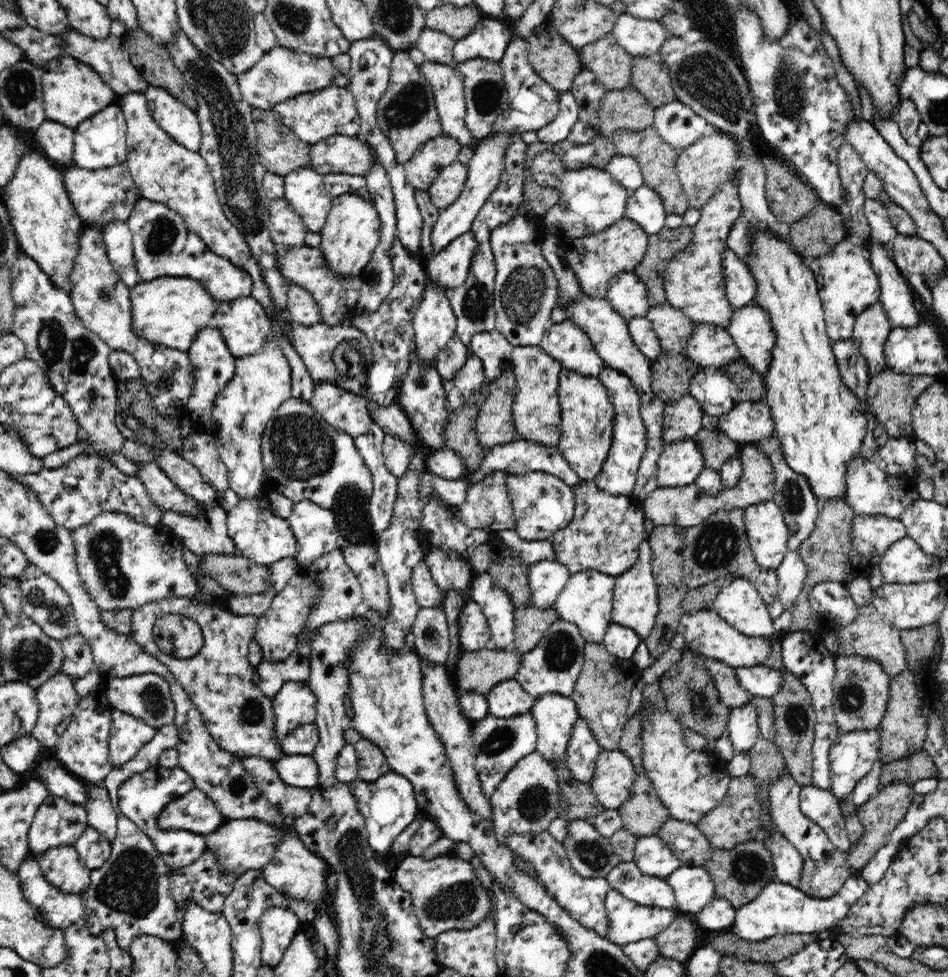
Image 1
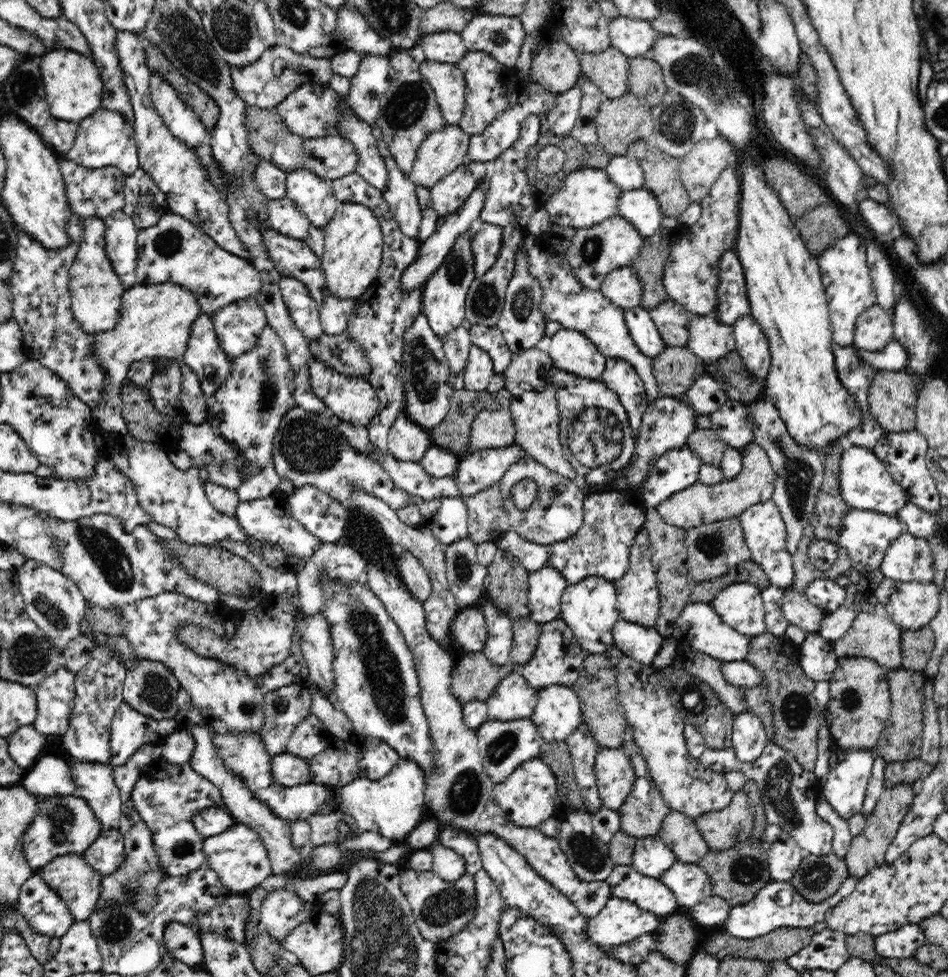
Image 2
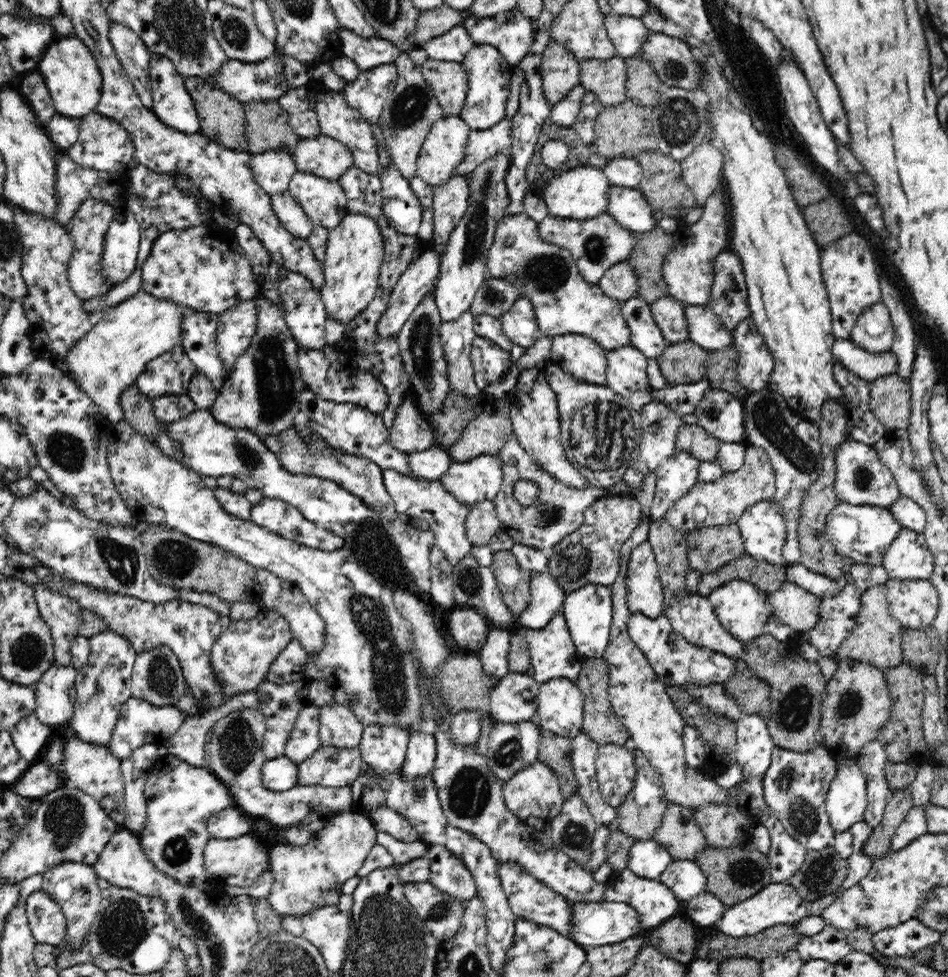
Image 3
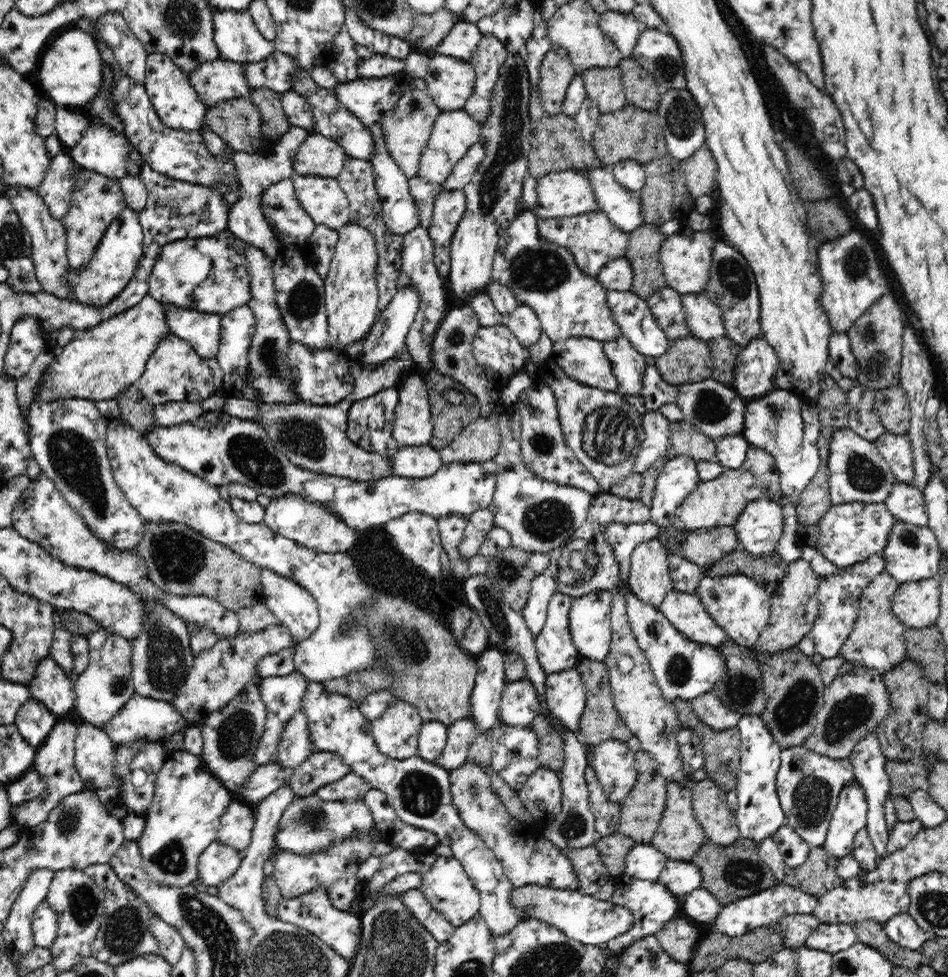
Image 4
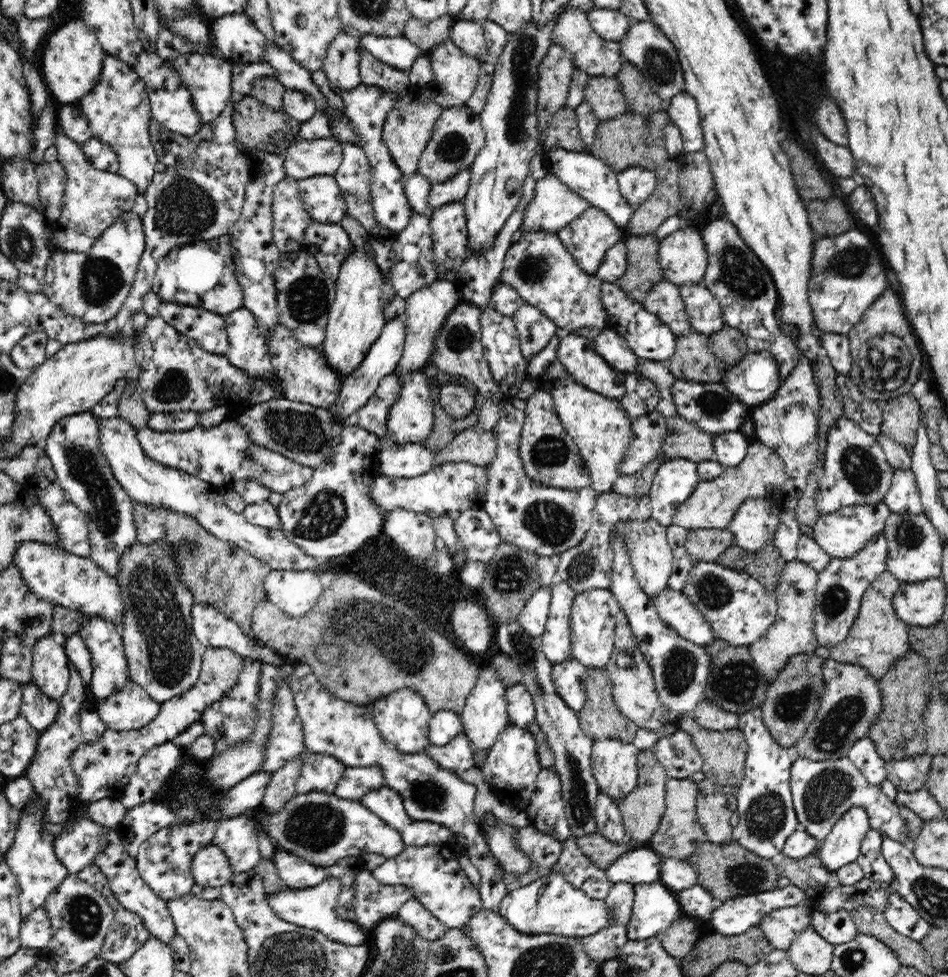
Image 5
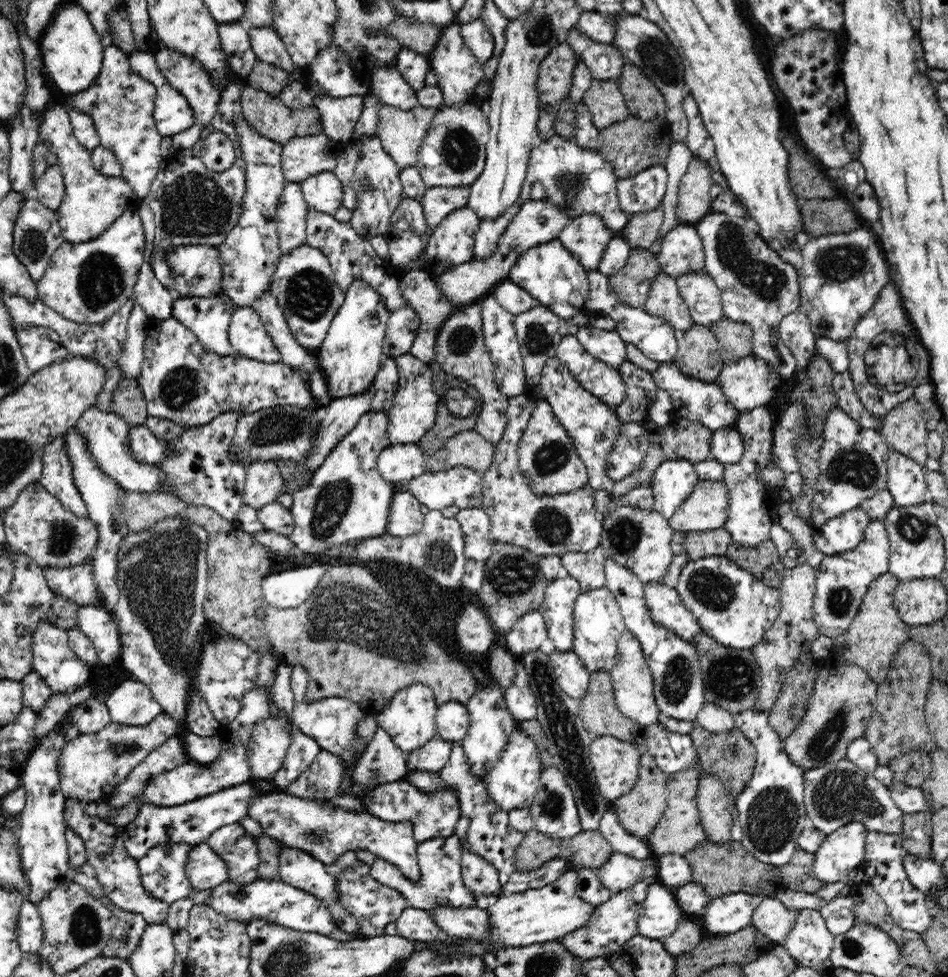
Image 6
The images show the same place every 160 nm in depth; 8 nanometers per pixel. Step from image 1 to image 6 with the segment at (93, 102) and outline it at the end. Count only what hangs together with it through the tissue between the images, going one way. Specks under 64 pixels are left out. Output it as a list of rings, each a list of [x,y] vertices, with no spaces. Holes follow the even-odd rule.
[[[75,2],[62,4],[43,35],[39,48],[44,74],[47,79],[52,79],[60,89],[60,94],[68,96],[90,88],[101,72],[105,42],[93,28],[82,7]]]

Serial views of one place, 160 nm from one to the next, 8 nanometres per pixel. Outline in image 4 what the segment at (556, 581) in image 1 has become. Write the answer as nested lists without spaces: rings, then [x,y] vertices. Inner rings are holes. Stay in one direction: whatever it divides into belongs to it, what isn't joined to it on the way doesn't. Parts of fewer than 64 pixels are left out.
[[[546,574],[537,575],[530,582],[530,592],[526,606],[520,611],[529,630],[538,634],[547,619],[547,608],[553,594],[559,590],[555,578]]]

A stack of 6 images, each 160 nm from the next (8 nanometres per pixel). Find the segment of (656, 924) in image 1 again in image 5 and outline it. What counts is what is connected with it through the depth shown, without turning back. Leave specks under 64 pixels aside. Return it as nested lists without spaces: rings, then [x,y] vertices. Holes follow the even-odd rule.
[[[561,873],[542,876],[526,886],[512,888],[501,900],[499,914],[524,934],[557,934],[579,939],[603,931],[613,923],[605,901],[576,890]]]

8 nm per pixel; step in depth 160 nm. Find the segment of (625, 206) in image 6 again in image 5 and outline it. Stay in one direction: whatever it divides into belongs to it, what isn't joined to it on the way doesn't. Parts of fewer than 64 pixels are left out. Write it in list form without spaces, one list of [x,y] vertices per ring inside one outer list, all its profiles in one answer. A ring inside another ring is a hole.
[[[638,165],[628,166],[617,172],[617,181],[622,196],[634,206],[648,198],[656,188],[654,171]]]

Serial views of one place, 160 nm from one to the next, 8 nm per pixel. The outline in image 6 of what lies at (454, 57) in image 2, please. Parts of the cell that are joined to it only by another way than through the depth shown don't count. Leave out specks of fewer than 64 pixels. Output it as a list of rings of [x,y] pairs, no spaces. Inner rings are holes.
[[[481,19],[459,25],[461,38],[472,55],[482,64],[486,63],[494,51],[494,38]]]

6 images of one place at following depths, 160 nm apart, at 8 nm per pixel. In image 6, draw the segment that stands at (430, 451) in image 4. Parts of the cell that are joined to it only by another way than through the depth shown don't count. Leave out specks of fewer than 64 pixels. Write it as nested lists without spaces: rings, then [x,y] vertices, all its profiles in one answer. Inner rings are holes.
[[[416,443],[394,444],[383,449],[377,458],[377,469],[386,481],[402,482],[426,471],[427,456]]]

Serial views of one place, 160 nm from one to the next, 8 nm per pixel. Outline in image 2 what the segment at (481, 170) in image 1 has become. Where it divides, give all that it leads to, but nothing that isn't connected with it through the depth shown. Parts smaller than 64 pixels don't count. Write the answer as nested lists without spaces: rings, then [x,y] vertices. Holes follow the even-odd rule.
[[[482,178],[480,182],[476,182],[476,186],[474,186],[474,190],[470,192],[470,196],[466,198],[466,202],[464,202],[462,206],[458,207],[456,212],[444,214],[444,216],[438,218],[436,230],[434,230],[425,241],[421,242],[418,258],[403,272],[401,278],[401,287],[403,290],[410,290],[410,288],[416,288],[416,286],[423,286],[425,280],[428,280],[434,270],[444,262],[445,256],[452,250],[457,238],[462,236],[474,222],[479,220],[481,210],[485,205],[487,187],[487,178]]]

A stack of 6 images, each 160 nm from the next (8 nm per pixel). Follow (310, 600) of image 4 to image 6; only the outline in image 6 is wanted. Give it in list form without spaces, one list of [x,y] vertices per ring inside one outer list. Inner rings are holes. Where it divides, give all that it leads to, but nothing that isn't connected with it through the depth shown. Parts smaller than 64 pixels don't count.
[[[306,566],[264,577],[261,582],[263,598],[276,608],[296,608],[310,598],[327,570],[326,566]]]

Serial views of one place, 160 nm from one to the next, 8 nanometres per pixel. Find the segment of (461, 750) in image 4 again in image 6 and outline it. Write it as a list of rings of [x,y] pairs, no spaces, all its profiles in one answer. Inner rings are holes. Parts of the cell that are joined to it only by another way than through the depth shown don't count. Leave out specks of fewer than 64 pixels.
[[[437,737],[429,740],[424,746],[407,753],[407,768],[440,773],[450,763],[452,745],[452,742]]]

